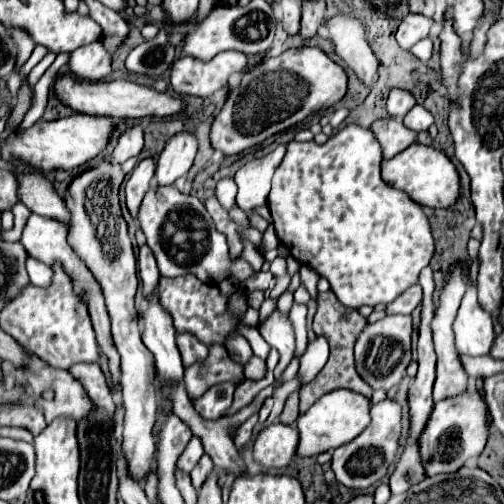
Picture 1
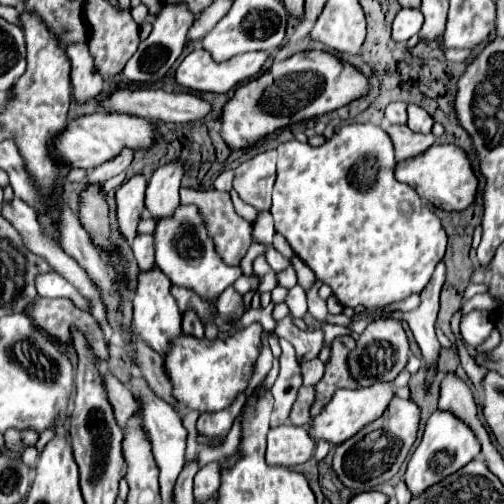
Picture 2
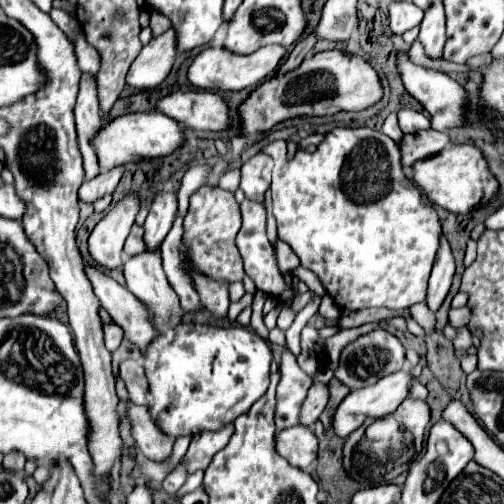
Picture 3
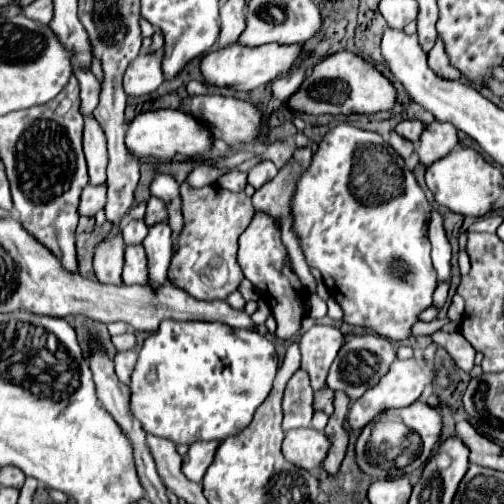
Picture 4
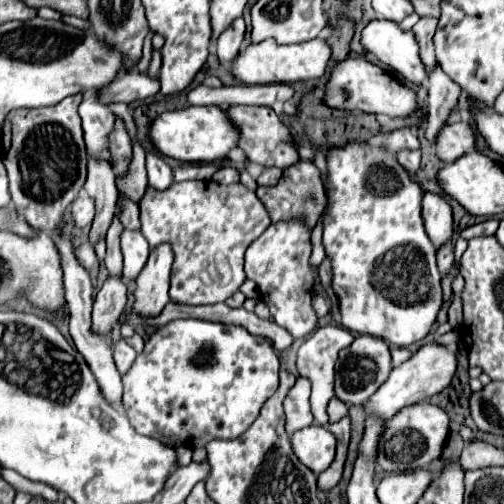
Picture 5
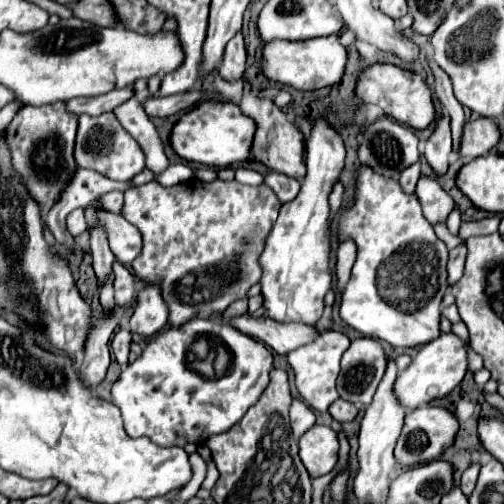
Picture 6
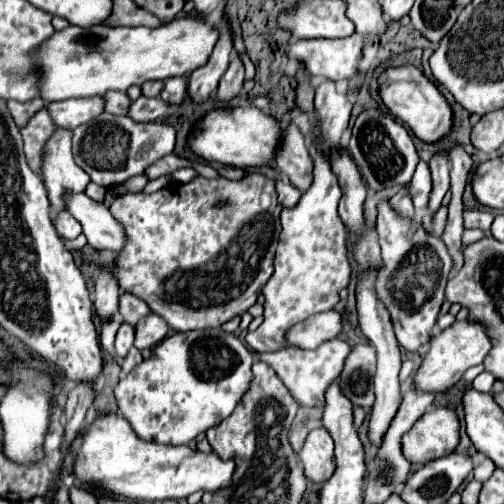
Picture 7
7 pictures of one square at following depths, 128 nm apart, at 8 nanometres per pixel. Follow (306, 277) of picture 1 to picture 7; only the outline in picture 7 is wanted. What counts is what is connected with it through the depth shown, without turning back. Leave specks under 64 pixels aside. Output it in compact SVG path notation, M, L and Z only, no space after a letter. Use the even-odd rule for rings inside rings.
M418 162L414 178L410 182L410 192L412 192L412 200L414 200L414 208L416 210L426 210L428 208L428 198L432 192L432 176L430 176L430 168L426 162Z

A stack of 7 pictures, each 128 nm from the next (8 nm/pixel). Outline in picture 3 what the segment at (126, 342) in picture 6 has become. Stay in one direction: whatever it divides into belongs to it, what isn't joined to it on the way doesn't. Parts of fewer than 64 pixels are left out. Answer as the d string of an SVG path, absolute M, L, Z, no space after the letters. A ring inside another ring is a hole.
M126 360L120 364L120 378L126 384L128 396L134 404L148 406L148 378L144 374L144 368L136 360Z

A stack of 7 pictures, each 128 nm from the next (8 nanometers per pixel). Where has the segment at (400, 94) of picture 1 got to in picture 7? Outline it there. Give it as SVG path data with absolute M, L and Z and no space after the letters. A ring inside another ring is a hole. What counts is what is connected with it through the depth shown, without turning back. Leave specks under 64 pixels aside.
M408 186L400 188L392 198L392 206L402 214L402 216L414 216L414 206L412 206L412 198L408 192Z

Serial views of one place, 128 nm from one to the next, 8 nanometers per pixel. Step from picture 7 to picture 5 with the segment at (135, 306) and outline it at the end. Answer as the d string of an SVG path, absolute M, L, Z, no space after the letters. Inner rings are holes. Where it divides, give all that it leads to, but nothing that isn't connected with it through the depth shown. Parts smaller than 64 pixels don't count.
M118 192L118 202L116 202L116 212L114 212L114 218L112 218L112 224L108 228L108 234L106 234L106 268L110 274L122 274L122 252L120 252L120 236L124 232L124 226L120 222L120 212L122 212L122 198L124 194Z

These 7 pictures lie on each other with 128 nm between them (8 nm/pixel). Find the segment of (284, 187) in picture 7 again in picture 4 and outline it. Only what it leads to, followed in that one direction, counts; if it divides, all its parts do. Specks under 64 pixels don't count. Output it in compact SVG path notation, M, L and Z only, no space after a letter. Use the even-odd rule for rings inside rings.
M262 160L262 162L258 162L254 168L248 170L248 184L254 186L254 188L260 188L260 186L264 186L266 182L270 182L276 174L278 174L276 166L274 166L270 160Z

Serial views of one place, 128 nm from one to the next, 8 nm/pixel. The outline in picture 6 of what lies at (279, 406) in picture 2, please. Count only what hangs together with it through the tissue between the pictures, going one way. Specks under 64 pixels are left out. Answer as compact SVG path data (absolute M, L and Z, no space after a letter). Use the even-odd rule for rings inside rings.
M294 398L292 406L290 406L290 428L292 428L294 438L300 438L314 424L316 424L314 412L302 400Z

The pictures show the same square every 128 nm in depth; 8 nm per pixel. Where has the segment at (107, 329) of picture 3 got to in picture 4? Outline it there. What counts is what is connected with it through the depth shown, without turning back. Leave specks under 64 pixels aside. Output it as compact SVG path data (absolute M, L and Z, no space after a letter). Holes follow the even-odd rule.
M126 332L126 334L120 334L120 336L112 336L110 340L112 340L112 344L114 344L114 348L116 348L118 352L130 350L130 348L134 348L134 344L136 344L136 338L134 338L132 332Z

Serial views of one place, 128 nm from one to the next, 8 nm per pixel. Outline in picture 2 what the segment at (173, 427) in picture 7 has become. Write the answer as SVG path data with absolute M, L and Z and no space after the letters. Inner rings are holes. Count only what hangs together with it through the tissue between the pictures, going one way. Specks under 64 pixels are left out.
M254 322L248 328L242 328L238 334L230 338L218 340L192 340L192 336L180 334L176 342L172 342L172 352L164 356L166 372L172 380L176 398L184 404L184 410L198 412L218 412L218 408L226 408L232 404L236 392L244 392L250 380L254 362L260 352L260 334L262 324Z

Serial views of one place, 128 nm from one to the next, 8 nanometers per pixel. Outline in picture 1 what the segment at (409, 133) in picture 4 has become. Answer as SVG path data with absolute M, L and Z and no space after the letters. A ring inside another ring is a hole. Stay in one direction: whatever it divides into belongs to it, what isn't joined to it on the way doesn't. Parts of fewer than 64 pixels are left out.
M416 104L416 106L404 116L404 126L410 128L410 130L414 130L414 132L426 132L432 122L434 122L432 114L430 114L424 106L420 106L420 104Z

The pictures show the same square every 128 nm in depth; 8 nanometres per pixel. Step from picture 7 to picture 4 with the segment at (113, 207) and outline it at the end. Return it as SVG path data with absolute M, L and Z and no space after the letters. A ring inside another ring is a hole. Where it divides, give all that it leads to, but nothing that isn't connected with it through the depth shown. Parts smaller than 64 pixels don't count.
M188 184L180 188L184 232L178 240L178 252L171 260L168 279L198 300L224 300L244 280L244 272L236 262L236 248L240 232L244 232L254 216L252 200L244 192L230 192L216 184L196 190L188 188ZM152 196L148 200L148 210L146 210L146 218L144 220L146 220L148 226L152 226L152 224L156 224L160 220L168 222L168 212L164 212L164 202L160 202L160 198Z

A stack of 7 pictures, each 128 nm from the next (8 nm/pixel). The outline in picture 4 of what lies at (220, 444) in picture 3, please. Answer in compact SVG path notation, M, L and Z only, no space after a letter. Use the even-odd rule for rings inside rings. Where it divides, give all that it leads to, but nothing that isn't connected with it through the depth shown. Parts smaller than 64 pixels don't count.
M218 440L190 444L188 458L184 456L184 462L182 462L182 472L186 474L188 480L194 480L194 482L200 482L202 480L208 464L212 464L212 460L214 460L214 454L216 454L218 444L220 444Z

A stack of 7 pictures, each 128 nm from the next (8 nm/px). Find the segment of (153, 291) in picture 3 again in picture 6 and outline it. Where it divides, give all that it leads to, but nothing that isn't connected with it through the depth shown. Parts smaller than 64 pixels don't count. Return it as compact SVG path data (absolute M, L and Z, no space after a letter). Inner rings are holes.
M88 206L86 220L88 220L88 228L92 228L92 222L96 220L100 220L108 228L110 248L122 264L130 266L134 258L142 252L142 234L126 218L112 216L110 212L104 212L104 216L96 216L96 212L92 212L92 208Z

